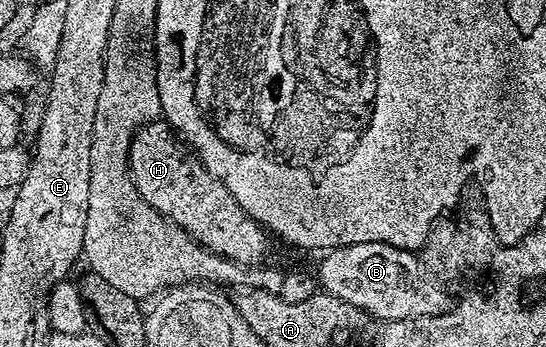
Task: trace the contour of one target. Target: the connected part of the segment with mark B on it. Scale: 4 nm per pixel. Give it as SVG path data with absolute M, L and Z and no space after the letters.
M360 243L334 247L322 259L325 260L321 268L315 271L320 290L331 297L339 297L339 301L347 301L347 305L355 305L355 309L364 311L366 316L373 318L374 315L380 321L404 321L446 315L451 310L451 299L449 303L449 295L445 292L446 284L430 275L414 252L392 247L389 243Z

